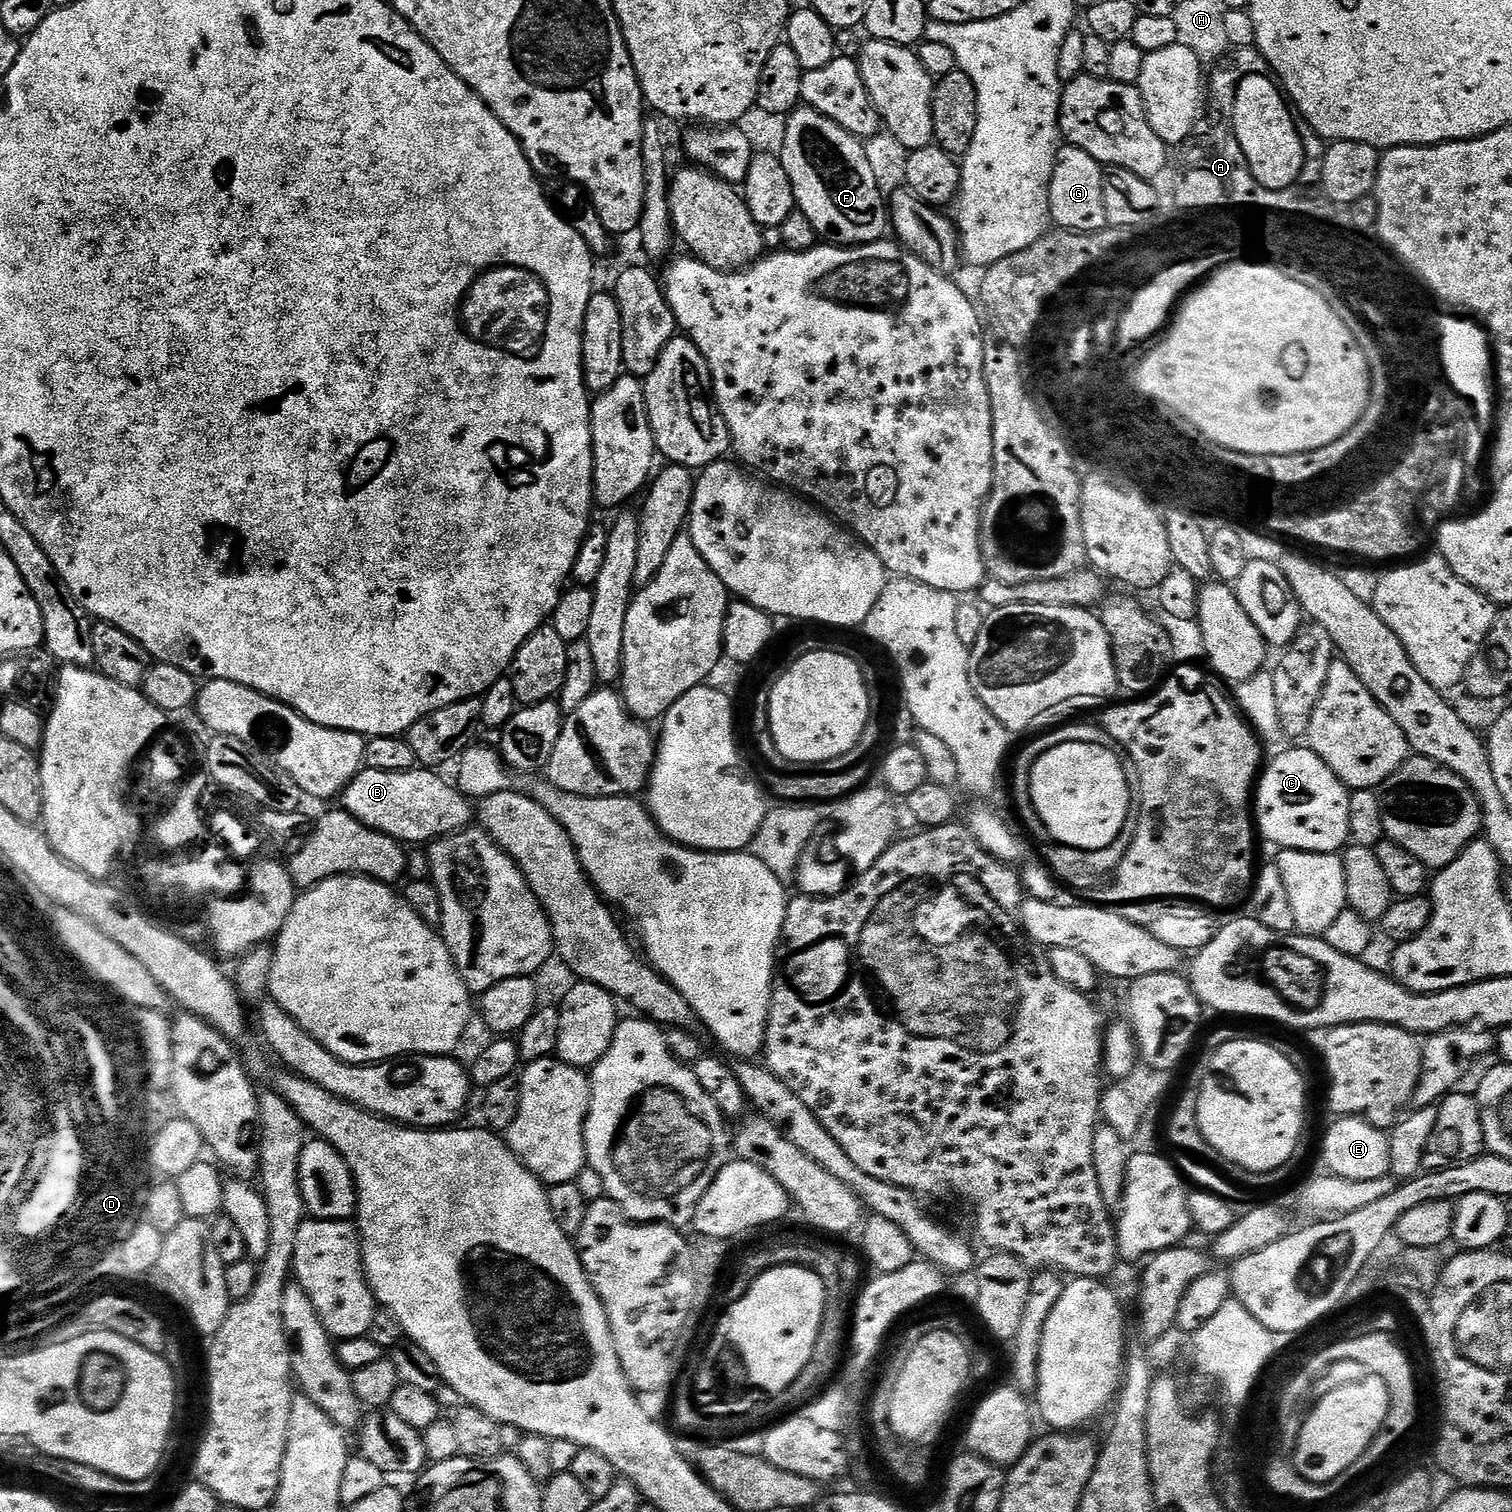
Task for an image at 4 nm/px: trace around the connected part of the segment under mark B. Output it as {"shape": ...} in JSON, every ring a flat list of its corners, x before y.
{"shape":[[365,766,344,787,343,811,405,846,427,846,443,836,465,831,474,820,473,801,459,787,451,788,440,774,423,766,405,772]]}

